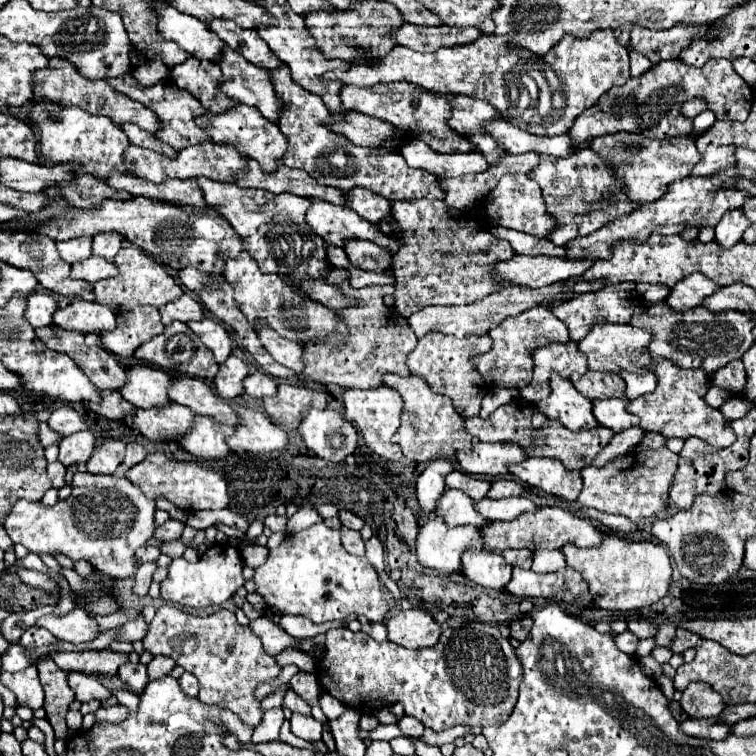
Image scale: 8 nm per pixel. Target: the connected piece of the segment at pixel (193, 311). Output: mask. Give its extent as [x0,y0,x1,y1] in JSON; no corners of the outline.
[160,295,204,325]

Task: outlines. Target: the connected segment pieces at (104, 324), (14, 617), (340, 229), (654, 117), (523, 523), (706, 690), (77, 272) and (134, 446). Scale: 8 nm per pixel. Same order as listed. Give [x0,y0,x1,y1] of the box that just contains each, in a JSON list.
[[54,299,116,333],[1,606,56,644],[306,199,398,253],[568,59,754,145],[482,507,602,553],[680,683,724,717],[70,255,118,283],[120,443,146,471]]

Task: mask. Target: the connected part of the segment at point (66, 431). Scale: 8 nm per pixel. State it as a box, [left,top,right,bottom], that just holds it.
[48,405,86,435]

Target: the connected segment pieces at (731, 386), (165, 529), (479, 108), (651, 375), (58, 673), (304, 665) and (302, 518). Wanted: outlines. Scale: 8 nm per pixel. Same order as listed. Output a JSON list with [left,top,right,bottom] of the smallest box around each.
[[712,359,746,395],[154,519,184,543],[446,95,504,163],[620,367,656,399],[36,657,74,739],[276,649,316,673],[288,507,322,535]]

